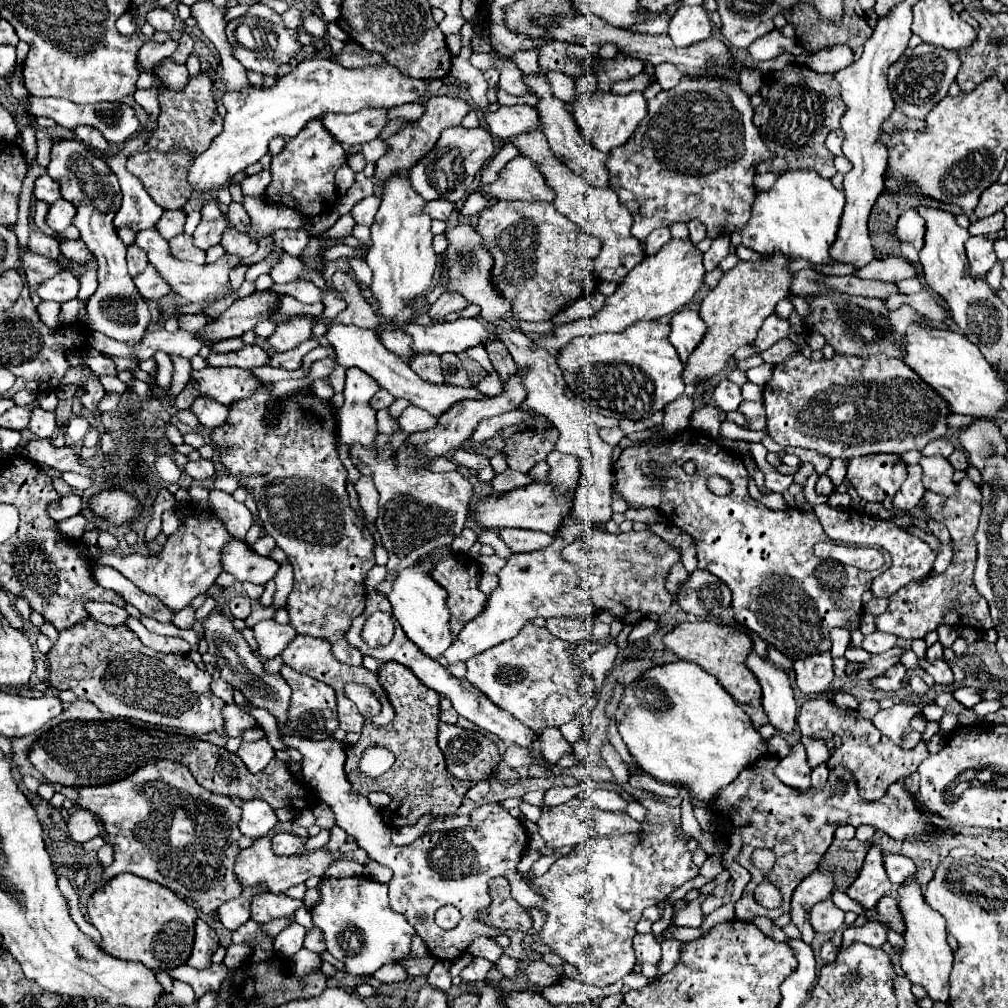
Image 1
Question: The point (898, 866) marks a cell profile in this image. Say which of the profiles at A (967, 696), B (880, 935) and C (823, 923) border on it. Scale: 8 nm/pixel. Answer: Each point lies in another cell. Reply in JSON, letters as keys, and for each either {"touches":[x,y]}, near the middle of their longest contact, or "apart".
{"A":"apart","B":"apart","C":"apart"}

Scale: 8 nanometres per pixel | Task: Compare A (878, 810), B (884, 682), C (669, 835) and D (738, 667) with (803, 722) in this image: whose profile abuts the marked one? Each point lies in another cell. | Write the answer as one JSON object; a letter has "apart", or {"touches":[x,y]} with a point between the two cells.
{"A":{"touches":[856,783]},"B":"apart","C":"apart","D":"apart"}

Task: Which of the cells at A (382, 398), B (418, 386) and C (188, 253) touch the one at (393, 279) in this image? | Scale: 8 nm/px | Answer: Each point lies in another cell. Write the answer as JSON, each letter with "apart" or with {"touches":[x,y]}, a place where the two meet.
{"A":"apart","B":{"touches":[390,350]},"C":"apart"}

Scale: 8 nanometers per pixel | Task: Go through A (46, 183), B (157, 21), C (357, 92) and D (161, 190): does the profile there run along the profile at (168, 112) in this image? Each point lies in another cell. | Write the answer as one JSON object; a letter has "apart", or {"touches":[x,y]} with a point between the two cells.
{"A":"apart","B":"apart","C":{"touches":[212,140]},"D":{"touches":[171,148]}}

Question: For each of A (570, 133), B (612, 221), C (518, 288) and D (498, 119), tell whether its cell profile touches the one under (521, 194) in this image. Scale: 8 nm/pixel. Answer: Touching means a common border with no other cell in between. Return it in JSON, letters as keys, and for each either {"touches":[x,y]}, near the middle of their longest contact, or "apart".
{"A":"apart","B":{"touches":[541,174]},"C":{"touches":[525,200]},"D":"apart"}

